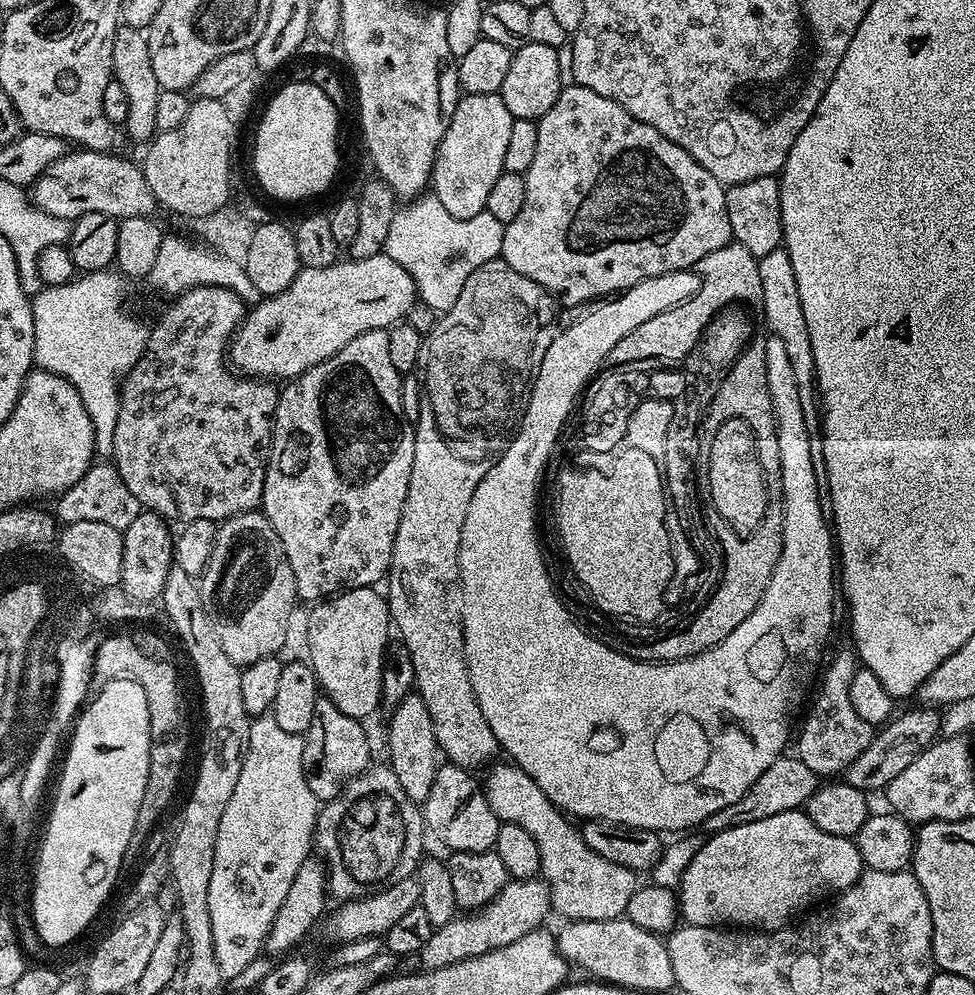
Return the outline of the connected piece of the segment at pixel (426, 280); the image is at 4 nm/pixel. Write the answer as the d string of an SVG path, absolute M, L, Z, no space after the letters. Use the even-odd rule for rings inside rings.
M424 194L419 198L405 203L394 214L394 222L390 222L390 234L386 234L383 255L394 258L398 266L402 266L416 283L416 295L419 303L425 304L437 314L449 312L458 302L458 294L462 294L462 286L466 286L466 278L478 270L478 266L486 266L486 262L497 259L502 250L504 224L498 222L488 212L474 214L474 218L454 218L448 213L446 206L438 202L434 194Z

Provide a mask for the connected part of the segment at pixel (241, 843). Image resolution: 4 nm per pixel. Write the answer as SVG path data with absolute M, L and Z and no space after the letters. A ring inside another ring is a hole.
M270 714L255 717L249 723L248 749L242 762L242 774L238 774L238 782L234 786L234 795L230 797L230 803L226 805L226 810L222 814L222 822L218 822L218 842L214 846L214 870L210 874L210 890L208 891L210 926L214 930L214 950L218 958L218 966L225 978L234 974L242 974L242 970L246 970L246 966L250 966L250 962L254 962L256 957L261 955L270 926L278 914L278 908L282 906L282 901L286 898L286 890L290 890L290 882L294 882L294 874L298 874L298 868L313 851L318 801L314 794L310 794L310 786L306 786L304 767L302 766L303 749L303 735L295 736L286 730L282 730L282 726L278 726Z

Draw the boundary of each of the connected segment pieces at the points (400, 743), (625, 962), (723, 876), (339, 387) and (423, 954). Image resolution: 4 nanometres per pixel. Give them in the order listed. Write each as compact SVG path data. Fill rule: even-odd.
M419 694L403 696L391 712L392 717L388 720L387 763L398 777L402 790L406 790L406 798L410 798L415 804L423 805L430 794L430 786L434 786L438 761L442 756L440 747L436 744L430 712Z
M627 918L586 922L573 920L555 933L556 945L569 965L581 968L585 973L596 970L598 974L624 974L624 966L646 966L646 946L658 946L661 937L654 932L634 926Z
M804 810L773 814L771 818L758 818L758 822L746 822L746 826L711 833L705 839L698 854L694 854L694 862L690 862L686 874L682 874L678 912L684 924L703 928L735 926L740 930L774 932L789 927L801 913L819 905L825 898L854 886L863 871L865 867L855 839L818 830Z
M385 329L370 330L366 334L358 334L354 342L346 342L338 354L326 358L318 366L306 370L279 389L280 401L276 407L276 417L272 423L272 449L268 455L266 478L264 479L264 499L262 511L274 526L274 534L282 542L282 550L286 550L286 558L290 562L290 570L294 570L296 594L301 601L319 602L337 592L349 592L355 588L371 588L379 585L388 575L388 567L392 565L394 538L398 530L398 522L402 518L402 506L406 502L406 490L410 486L410 470L414 466L414 438L416 430L413 421L404 419L402 410L402 394L400 386L402 373L394 370L390 363L390 338Z
M509 879L508 885L486 907L471 914L457 914L445 925L437 927L430 942L426 942L426 946L422 946L418 953L419 967L427 970L450 966L454 962L481 956L490 950L510 946L510 942L518 942L518 938L537 931L543 925L540 923L550 916L551 907L552 899L543 879Z

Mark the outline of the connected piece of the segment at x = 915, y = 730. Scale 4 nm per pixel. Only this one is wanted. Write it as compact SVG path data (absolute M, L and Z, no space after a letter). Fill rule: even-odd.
M915 706L900 717L889 719L873 735L870 746L854 758L848 769L842 774L843 783L862 790L865 794L873 794L879 790L887 789L888 785L906 770L906 766L913 764L923 752L935 744L940 733L941 713L932 706ZM897 719L897 720L896 720Z

